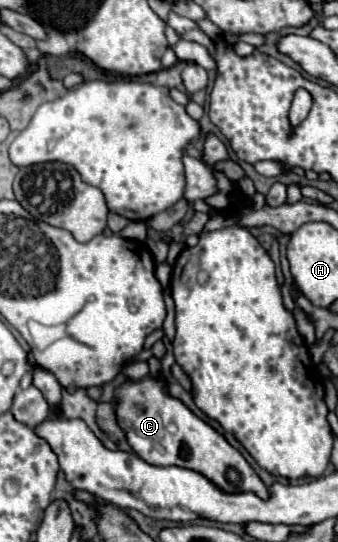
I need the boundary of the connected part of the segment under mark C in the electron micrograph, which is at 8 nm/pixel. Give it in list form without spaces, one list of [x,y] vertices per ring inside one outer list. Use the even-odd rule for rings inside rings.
[[[162,370],[158,376],[148,374],[136,382],[126,380],[120,384],[114,390],[114,410],[130,448],[148,464],[190,468],[204,474],[224,492],[256,492],[260,498],[268,498],[264,482],[246,462],[246,458],[234,446],[230,446],[220,432],[190,412],[184,402],[168,394]]]

